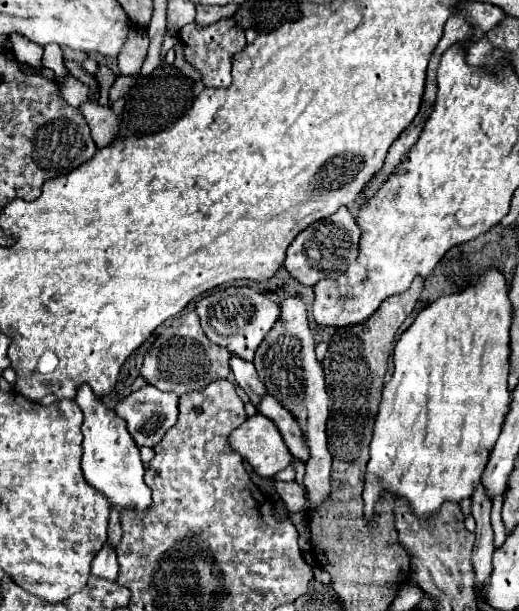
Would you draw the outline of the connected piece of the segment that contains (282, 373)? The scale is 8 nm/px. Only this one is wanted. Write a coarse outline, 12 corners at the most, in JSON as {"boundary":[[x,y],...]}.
{"boundary":[[306,306],[282,314],[256,350],[268,392],[308,436],[310,508],[330,494],[328,394]]}

